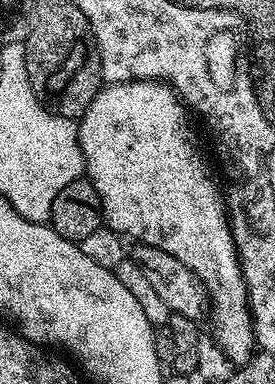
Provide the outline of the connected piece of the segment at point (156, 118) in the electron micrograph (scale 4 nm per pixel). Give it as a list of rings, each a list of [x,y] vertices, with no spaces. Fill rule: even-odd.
[[[120,81],[118,83],[107,83],[100,88],[98,95],[93,99],[93,103],[89,103],[89,107],[83,116],[78,118],[79,127],[79,146],[81,147],[81,165],[85,170],[86,180],[93,183],[93,187],[97,191],[97,195],[101,199],[101,207],[103,208],[103,219],[106,228],[112,229],[114,233],[122,235],[124,238],[136,237],[136,242],[144,245],[152,245],[161,251],[169,251],[169,255],[173,255],[177,259],[181,259],[181,263],[185,263],[185,267],[189,267],[189,271],[193,271],[193,275],[199,280],[199,284],[203,286],[209,298],[209,318],[215,324],[213,336],[219,350],[229,358],[236,367],[242,367],[257,352],[257,342],[255,340],[255,324],[251,321],[251,305],[247,302],[247,284],[243,278],[243,272],[239,266],[239,256],[235,250],[235,240],[231,234],[231,223],[227,216],[227,206],[225,204],[224,194],[215,186],[215,181],[211,177],[207,177],[207,165],[199,158],[199,153],[195,150],[195,145],[191,142],[191,133],[187,130],[188,110],[179,99],[178,93],[171,88],[170,85],[161,81]]]

